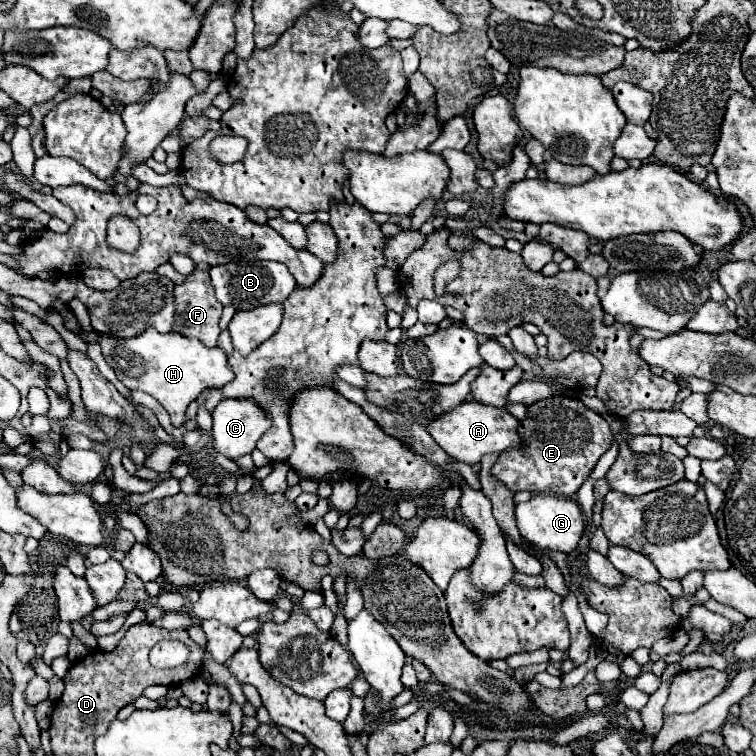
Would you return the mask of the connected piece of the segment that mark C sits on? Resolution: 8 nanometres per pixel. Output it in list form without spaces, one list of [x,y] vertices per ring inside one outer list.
[[[226,398],[214,408],[212,418],[214,418],[214,426],[212,426],[214,448],[222,452],[226,458],[238,458],[244,454],[252,454],[252,450],[256,448],[256,442],[272,424],[266,412],[252,398]]]

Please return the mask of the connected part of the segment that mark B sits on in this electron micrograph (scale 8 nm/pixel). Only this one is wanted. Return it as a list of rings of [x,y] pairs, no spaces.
[[[242,260],[230,262],[222,266],[210,268],[210,278],[216,290],[216,298],[226,306],[234,306],[236,310],[252,310],[264,304],[282,304],[290,292],[296,288],[294,276],[288,272],[284,264],[278,262],[258,262],[258,260]]]

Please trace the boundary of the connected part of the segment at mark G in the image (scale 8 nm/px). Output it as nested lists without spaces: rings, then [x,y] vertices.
[[[534,494],[528,502],[516,506],[516,520],[520,534],[532,544],[542,550],[556,550],[556,552],[574,552],[582,534],[584,534],[584,516],[580,506],[574,500],[552,496],[552,494]]]

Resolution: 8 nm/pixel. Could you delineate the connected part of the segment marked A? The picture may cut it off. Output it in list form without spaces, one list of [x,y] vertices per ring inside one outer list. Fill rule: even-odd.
[[[462,402],[456,408],[452,408],[450,412],[444,412],[436,420],[428,422],[426,430],[452,458],[472,466],[472,464],[480,462],[480,458],[484,454],[490,454],[490,452],[500,454],[506,448],[520,446],[522,440],[516,432],[518,422],[520,420],[510,416],[506,412],[506,408],[488,408],[484,404],[478,404],[478,402]]]

